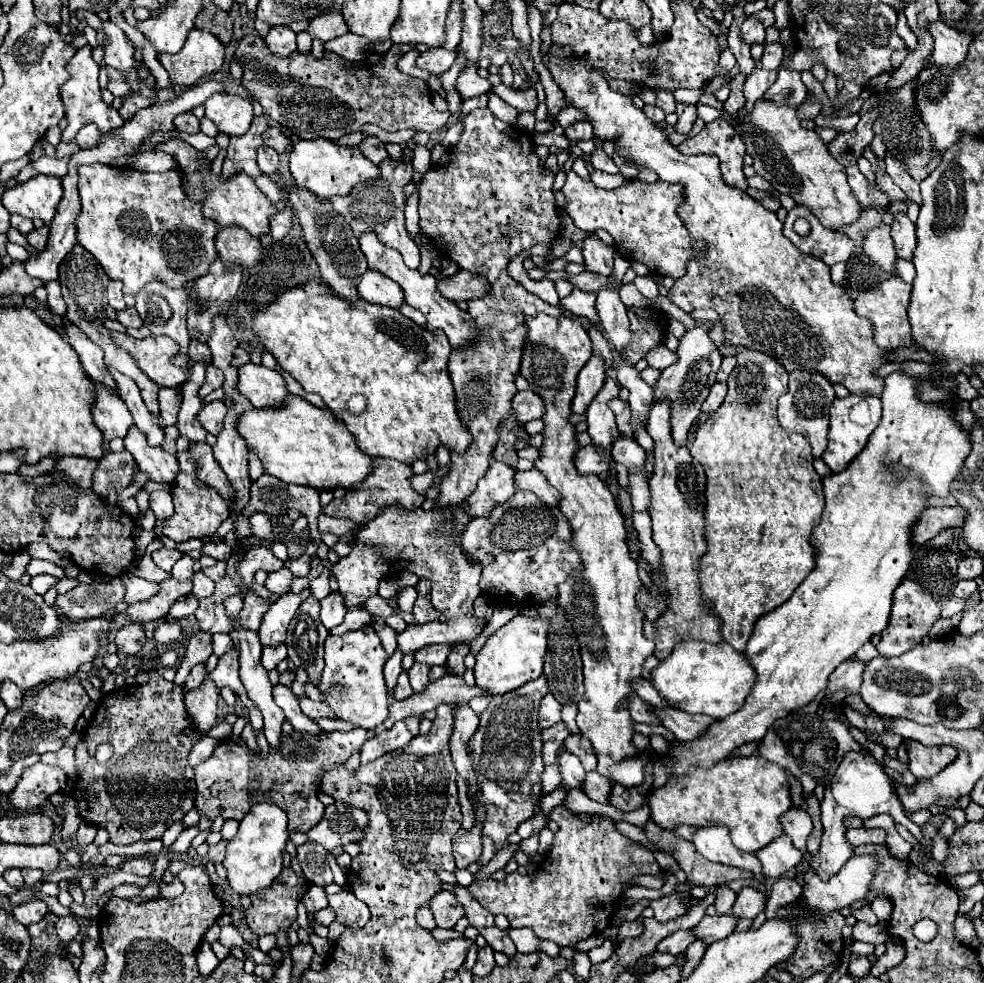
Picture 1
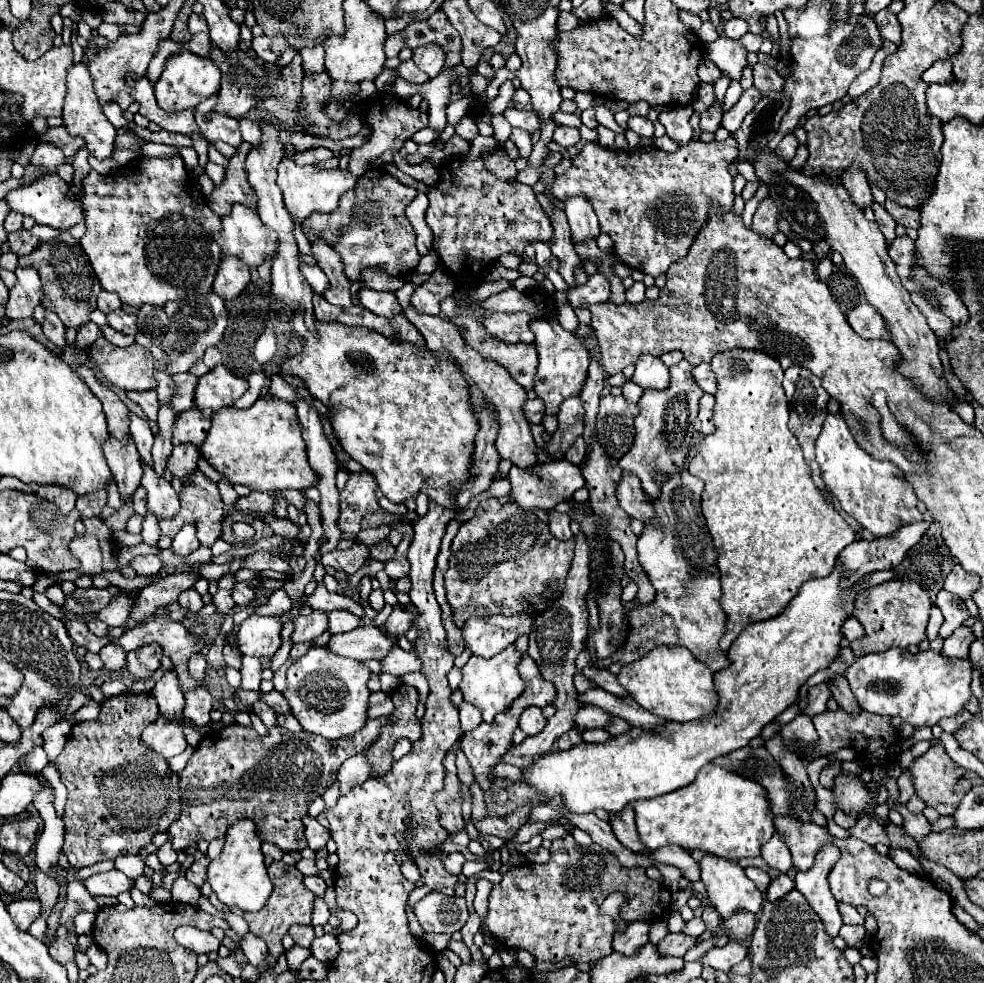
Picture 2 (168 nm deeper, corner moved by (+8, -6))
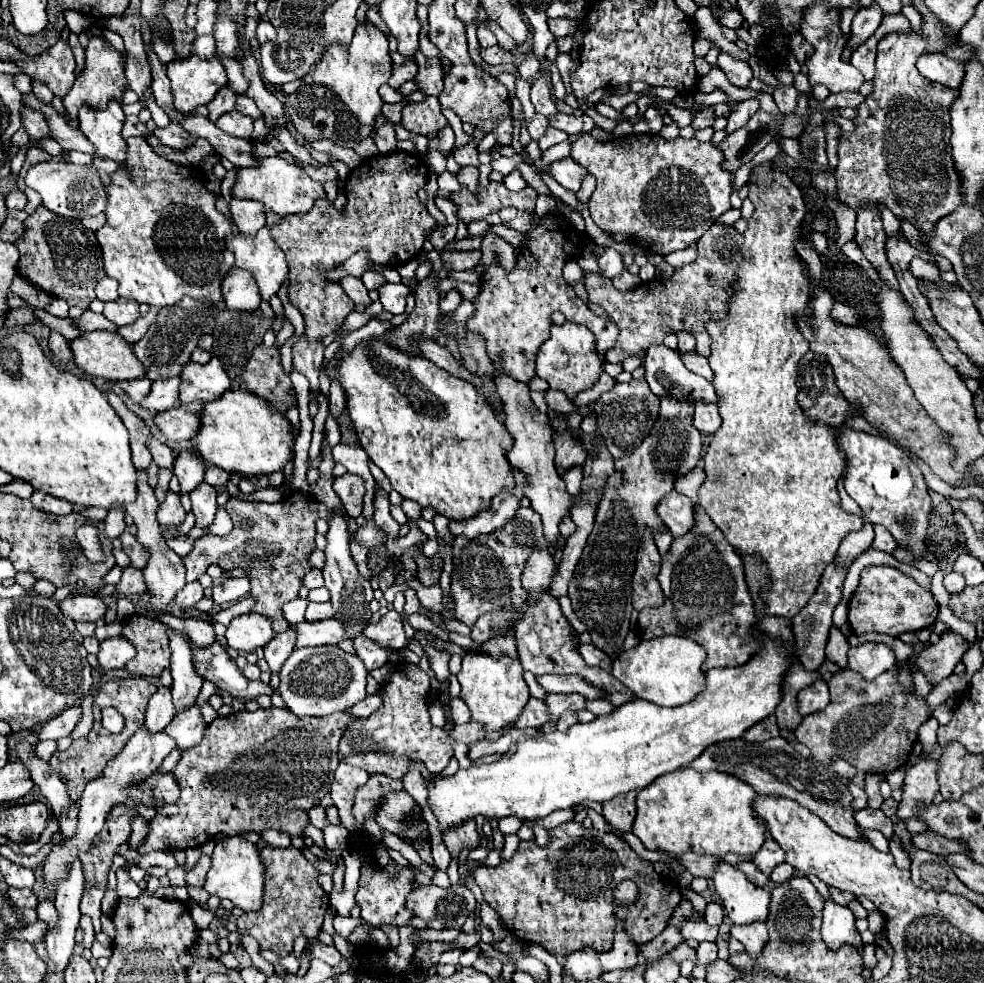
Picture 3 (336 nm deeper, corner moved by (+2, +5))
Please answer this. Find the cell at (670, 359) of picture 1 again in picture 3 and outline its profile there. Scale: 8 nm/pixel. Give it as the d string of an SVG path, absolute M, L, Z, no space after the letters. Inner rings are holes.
M664 344L648 348L644 358L644 370L644 378L656 396L686 398L692 394L694 400L702 398L708 402L716 402L712 382L690 372L680 360L680 354L666 348Z

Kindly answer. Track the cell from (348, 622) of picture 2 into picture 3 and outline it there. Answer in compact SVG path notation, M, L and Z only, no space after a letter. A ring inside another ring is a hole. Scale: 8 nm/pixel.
M310 602L308 608L306 608L306 620L308 622L316 622L316 620L328 620L334 616L334 608L330 602L324 602L324 604L314 604Z

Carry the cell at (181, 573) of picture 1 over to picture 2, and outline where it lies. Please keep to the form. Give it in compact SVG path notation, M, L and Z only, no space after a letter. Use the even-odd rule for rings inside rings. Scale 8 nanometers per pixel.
M184 525L176 537L174 537L174 543L172 543L172 551L180 557L186 557L190 555L192 551L196 551L200 547L200 541L196 537L196 527L194 525Z

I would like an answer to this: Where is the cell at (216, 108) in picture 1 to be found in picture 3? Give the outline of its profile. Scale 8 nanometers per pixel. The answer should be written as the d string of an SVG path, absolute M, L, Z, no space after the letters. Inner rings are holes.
M236 110L232 112L226 112L222 114L218 120L216 120L216 126L232 136L240 136L240 138L250 138L252 134L252 124L254 120L250 116L244 116L244 114L238 114Z

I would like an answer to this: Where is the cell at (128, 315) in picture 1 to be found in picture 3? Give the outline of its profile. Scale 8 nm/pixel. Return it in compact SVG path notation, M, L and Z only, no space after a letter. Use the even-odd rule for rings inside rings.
M118 298L114 302L106 302L104 308L104 316L110 318L112 322L116 322L116 326L126 326L138 320L140 310L138 310L138 302L126 300L126 298Z

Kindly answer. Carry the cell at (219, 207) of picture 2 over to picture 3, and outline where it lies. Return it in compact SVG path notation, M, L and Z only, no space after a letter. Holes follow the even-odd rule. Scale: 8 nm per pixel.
M232 196L230 212L242 234L256 234L262 226L266 226L264 206L258 200L246 200L246 198Z

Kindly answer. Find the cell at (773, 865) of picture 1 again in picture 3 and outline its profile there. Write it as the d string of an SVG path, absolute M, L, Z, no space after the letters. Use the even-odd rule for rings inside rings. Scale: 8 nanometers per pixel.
M744 860L744 862L738 862L738 868L742 868L746 872L746 876L756 884L756 886L768 886L770 884L770 878L752 862L752 860Z

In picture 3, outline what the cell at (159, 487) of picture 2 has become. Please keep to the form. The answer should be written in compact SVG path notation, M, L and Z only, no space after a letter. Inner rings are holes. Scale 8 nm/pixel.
M168 490L164 502L158 506L158 512L156 512L158 522L160 522L160 524L166 524L176 538L184 538L182 534L178 534L178 532L174 530L174 528L184 520L184 516L186 516L186 510L184 510L184 506L182 506L182 502L180 502L180 494Z

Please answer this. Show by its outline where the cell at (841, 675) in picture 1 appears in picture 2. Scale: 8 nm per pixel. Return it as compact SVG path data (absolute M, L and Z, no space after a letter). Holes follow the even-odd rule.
M820 683L816 687L810 687L808 689L808 705L804 707L804 715L808 717L814 717L814 715L820 715L826 711L826 701L832 697L832 693L828 693L828 685L826 683Z

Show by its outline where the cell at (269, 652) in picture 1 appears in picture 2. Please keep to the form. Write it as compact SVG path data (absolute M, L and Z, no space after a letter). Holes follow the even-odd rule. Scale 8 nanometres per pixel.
M242 657L242 689L250 689L250 691L258 691L260 687L260 673L262 673L262 665L260 665L260 659L254 659L254 657Z

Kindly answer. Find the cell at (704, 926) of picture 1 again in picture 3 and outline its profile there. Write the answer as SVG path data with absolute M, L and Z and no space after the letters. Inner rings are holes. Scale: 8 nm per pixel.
M666 926L664 932L658 934L654 940L650 940L648 944L642 944L640 952L646 956L646 960L658 960L682 942L684 942L684 936L682 936L680 928L678 926Z

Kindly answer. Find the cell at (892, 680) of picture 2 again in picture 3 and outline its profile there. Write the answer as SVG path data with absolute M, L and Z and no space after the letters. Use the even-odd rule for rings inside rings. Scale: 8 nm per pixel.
M864 642L856 648L850 648L848 652L848 666L862 674L866 682L876 680L880 674L894 670L896 656L894 650L886 644L878 642Z

